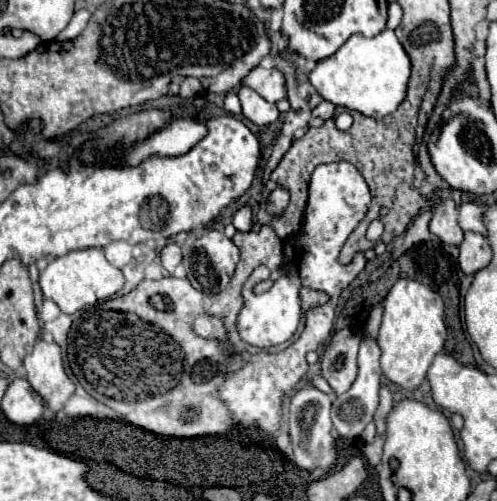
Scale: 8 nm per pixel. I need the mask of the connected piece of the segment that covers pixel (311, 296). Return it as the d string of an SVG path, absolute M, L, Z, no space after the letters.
M301 289L301 322L298 331L301 333L305 327L305 314L312 306L320 306L329 301L329 297L323 292L315 291L313 289Z

